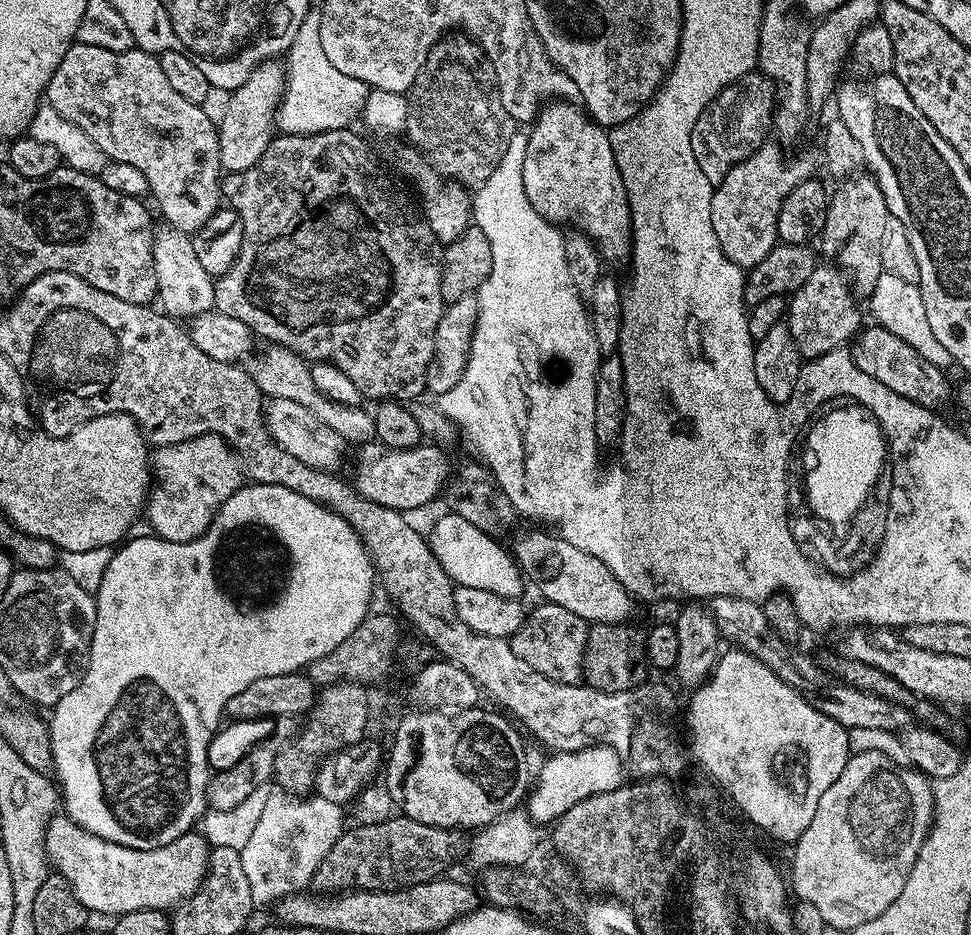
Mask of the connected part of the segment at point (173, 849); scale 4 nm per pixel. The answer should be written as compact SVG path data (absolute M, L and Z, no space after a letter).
M56 814L48 821L44 836L44 854L47 862L72 887L76 901L89 913L101 912L115 918L143 908L171 909L189 900L208 874L208 839L193 830L174 838L170 846L154 850L134 850L118 846L90 834L66 814Z

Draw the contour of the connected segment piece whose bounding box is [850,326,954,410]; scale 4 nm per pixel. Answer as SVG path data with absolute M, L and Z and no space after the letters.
M879 326L867 328L865 327L855 337L850 348L852 360L862 374L870 374L870 378L882 382L882 386L894 390L894 394L915 404L920 404L924 408L940 410L940 407L950 400L954 388L953 385L948 385L947 375L949 373L945 369L922 358L922 355L918 354L918 351L914 350L909 342L904 342L890 330Z

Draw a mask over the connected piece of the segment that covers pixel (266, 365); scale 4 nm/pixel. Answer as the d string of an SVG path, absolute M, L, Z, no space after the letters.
M275 342L269 343L260 353L258 352L251 357L252 365L247 365L246 371L265 397L290 398L290 402L298 402L299 405L306 406L306 410L310 410L310 414L314 414L318 422L326 422L326 426L330 426L330 430L334 430L334 434L338 434L349 445L359 446L376 440L372 412L366 410L367 407L364 406L359 408L342 406L323 396L314 386L312 369L309 361L303 356Z

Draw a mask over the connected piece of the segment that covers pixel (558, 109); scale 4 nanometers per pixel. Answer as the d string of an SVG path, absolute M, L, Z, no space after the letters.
M553 100L536 113L530 131L532 133L528 132L526 136L525 158L518 165L519 187L526 194L530 206L534 206L534 210L538 210L538 214L542 214L542 218L551 224L586 233L605 261L627 261L632 254L630 202L605 125L596 123L583 107L564 100Z

